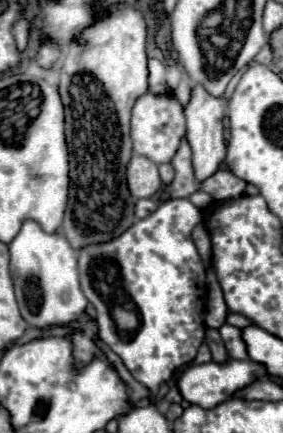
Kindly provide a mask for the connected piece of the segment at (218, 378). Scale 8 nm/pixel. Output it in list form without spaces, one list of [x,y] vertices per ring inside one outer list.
[[[227,360],[225,364],[207,362],[207,364],[193,364],[177,378],[177,388],[185,402],[197,404],[201,408],[215,408],[217,404],[229,400],[235,390],[247,386],[253,382],[253,378],[267,374],[261,364],[255,362],[243,362],[243,360]]]

